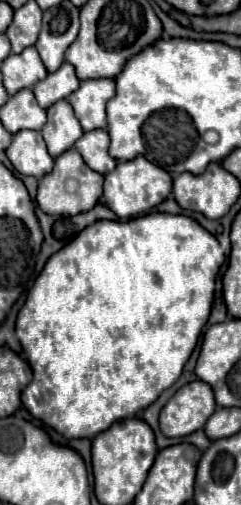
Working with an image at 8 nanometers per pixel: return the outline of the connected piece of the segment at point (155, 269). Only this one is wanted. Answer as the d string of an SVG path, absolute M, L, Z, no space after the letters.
M145 214L131 218L127 222L95 222L87 226L73 242L69 242L63 250L55 252L43 272L37 276L33 288L27 294L27 300L23 308L19 310L16 321L16 335L22 346L20 356L31 364L33 380L23 392L23 404L45 426L51 426L55 432L59 432L63 438L95 438L99 432L107 430L111 422L137 416L141 410L145 410L149 404L153 404L163 390L167 390L183 372L185 362L189 360L191 352L195 350L201 330L209 318L211 304L213 304L213 278L217 278L219 268L225 262L225 252L215 236L211 236L203 226L199 226L189 216L175 216L175 214Z

